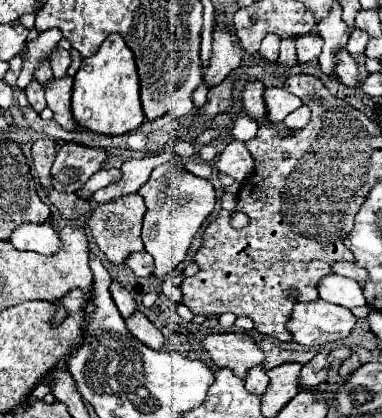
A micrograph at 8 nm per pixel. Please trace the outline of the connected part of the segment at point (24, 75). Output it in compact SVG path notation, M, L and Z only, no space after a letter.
M48 29L38 33L36 39L26 43L26 57L22 63L22 71L18 77L18 87L24 89L32 79L34 79L34 71L52 57L52 53L58 49L58 41L62 39L60 29Z

